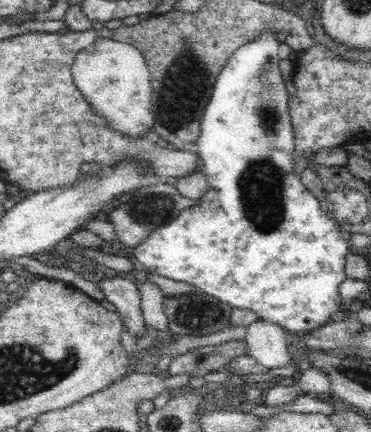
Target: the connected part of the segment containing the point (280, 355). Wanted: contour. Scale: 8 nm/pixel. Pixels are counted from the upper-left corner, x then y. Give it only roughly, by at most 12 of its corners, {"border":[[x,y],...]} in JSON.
{"border":[[259,318],[247,325],[249,355],[272,369],[290,362],[289,333]]}

